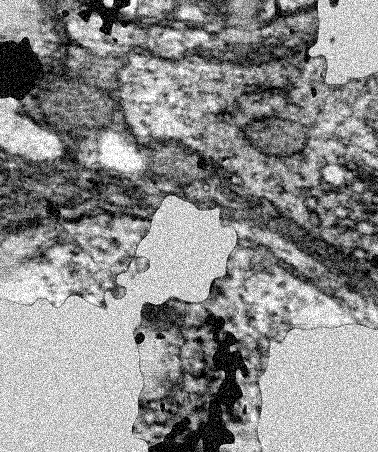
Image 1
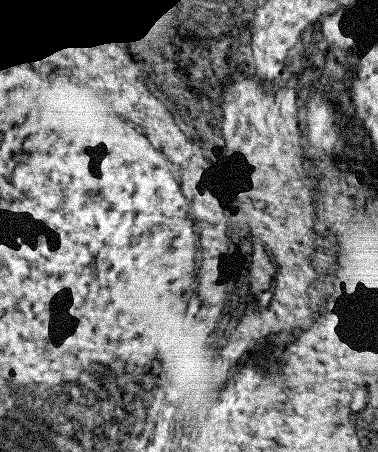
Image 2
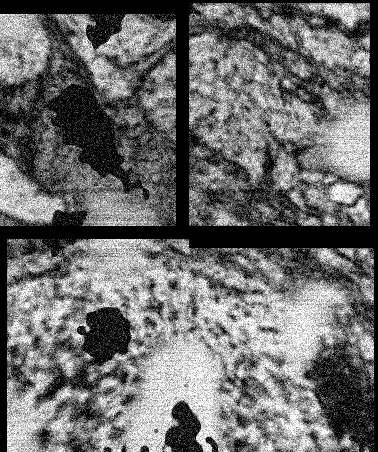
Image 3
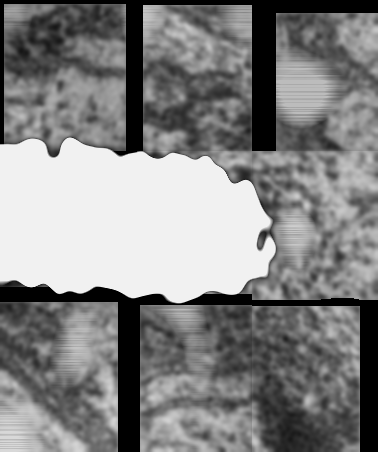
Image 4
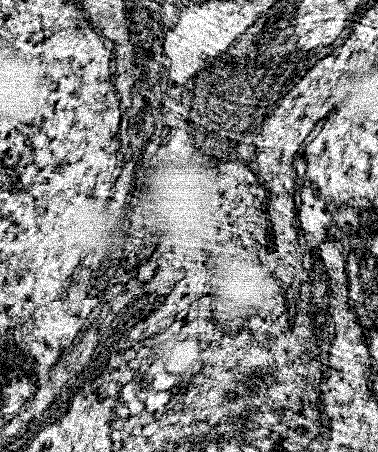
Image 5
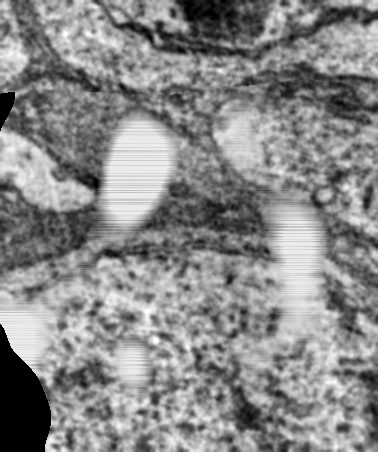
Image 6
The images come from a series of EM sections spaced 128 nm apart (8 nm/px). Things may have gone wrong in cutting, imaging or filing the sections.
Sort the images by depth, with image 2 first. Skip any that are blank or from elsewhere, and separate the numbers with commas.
2, 4, 6, 3, 5, 1

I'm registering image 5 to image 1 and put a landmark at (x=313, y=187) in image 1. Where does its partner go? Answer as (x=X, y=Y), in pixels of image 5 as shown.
(x=171, y=334)

